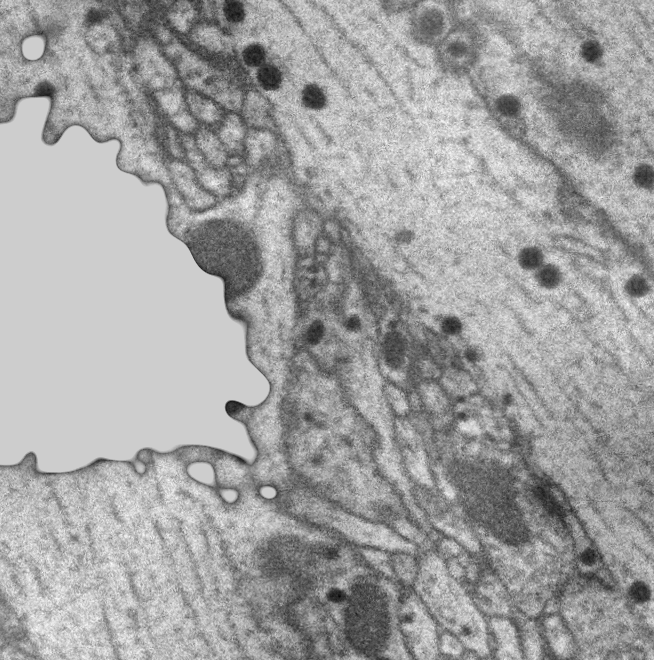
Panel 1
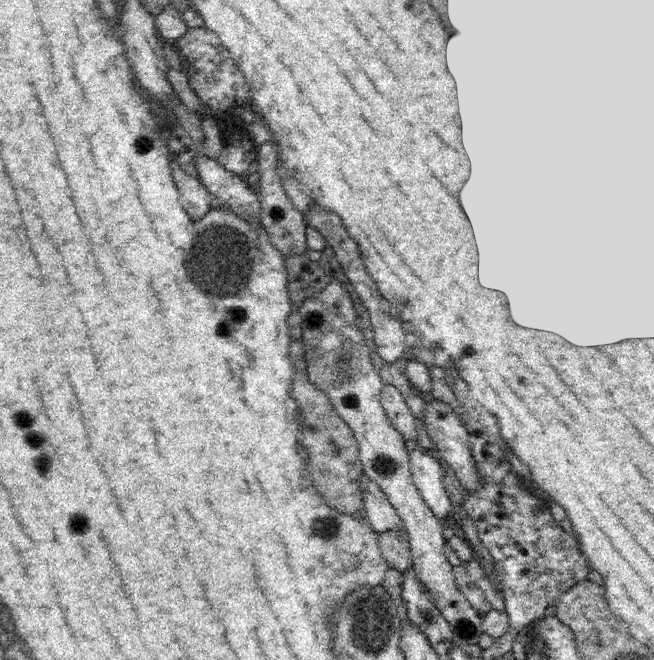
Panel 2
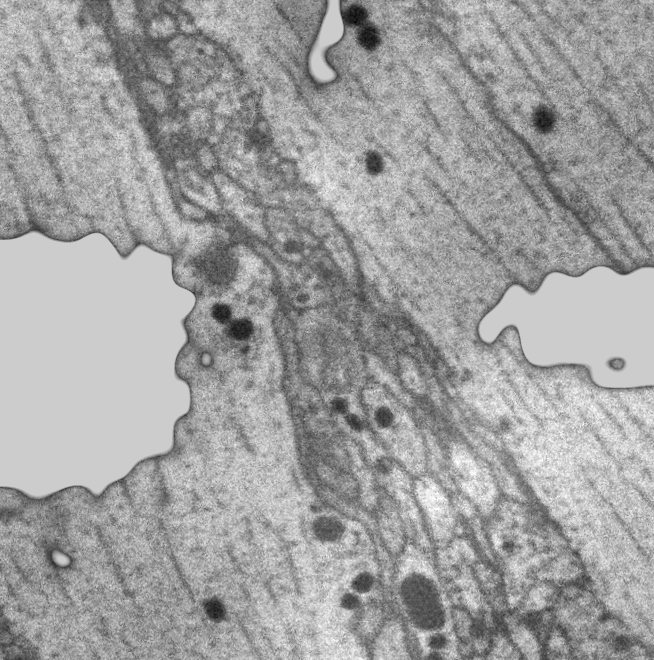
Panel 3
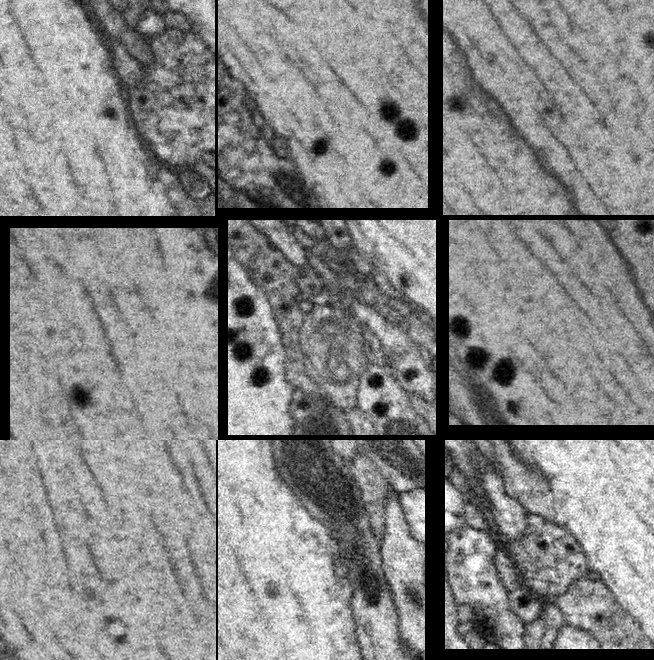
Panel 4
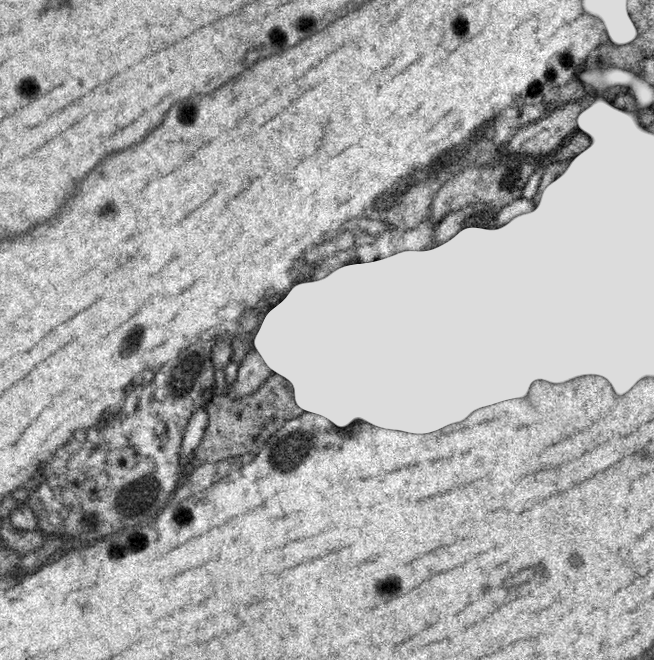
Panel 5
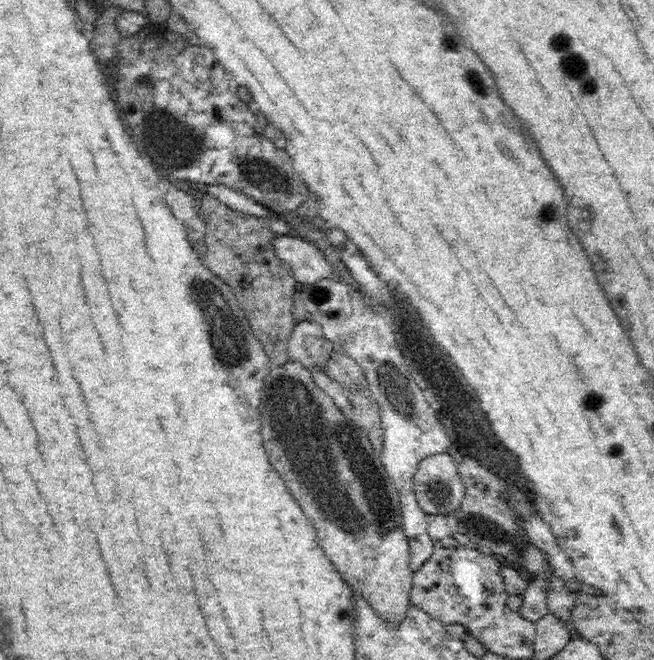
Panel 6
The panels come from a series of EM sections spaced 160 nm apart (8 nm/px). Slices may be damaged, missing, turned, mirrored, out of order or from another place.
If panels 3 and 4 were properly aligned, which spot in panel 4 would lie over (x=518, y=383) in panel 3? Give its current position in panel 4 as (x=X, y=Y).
(x=530, y=368)

